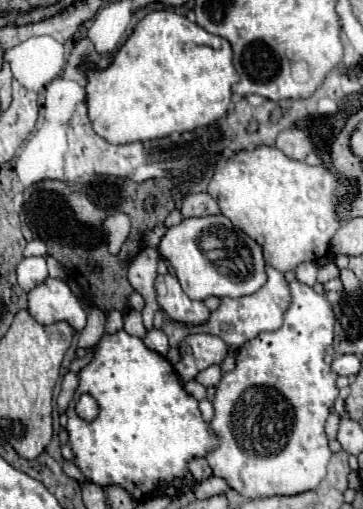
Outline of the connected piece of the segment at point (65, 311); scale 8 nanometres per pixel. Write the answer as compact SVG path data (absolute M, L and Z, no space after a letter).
M46 278L28 292L28 312L40 324L66 320L76 332L82 332L86 326L86 312L80 300L58 278Z

